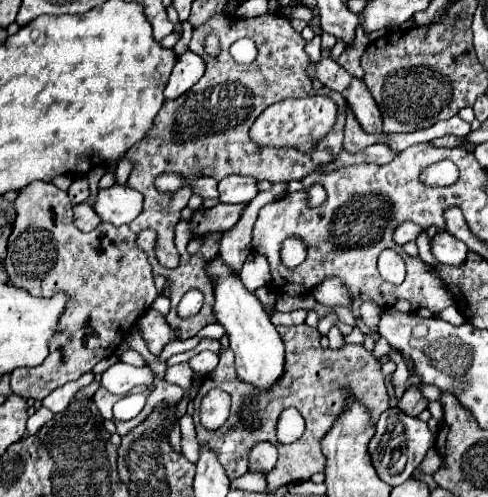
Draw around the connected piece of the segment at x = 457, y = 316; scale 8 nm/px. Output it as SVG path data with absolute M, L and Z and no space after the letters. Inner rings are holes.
M454 305L446 307L438 317L444 319L444 321L448 321L448 323L452 323L452 325L462 325L462 323L464 323L464 315L462 315L460 309L454 307Z

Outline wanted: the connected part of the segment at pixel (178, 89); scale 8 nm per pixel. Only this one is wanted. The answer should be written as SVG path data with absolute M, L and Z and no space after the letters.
M186 51L178 57L178 63L172 69L170 81L164 89L166 99L176 99L184 95L200 77L204 75L204 59L192 51Z

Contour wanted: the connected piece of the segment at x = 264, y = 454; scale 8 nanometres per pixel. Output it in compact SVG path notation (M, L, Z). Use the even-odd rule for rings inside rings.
M256 443L248 451L248 469L250 473L268 475L268 471L274 469L276 459L278 459L278 451L272 443Z

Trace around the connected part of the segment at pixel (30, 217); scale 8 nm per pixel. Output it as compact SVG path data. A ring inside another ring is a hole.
M46 181L30 183L28 187L18 191L14 201L14 227L8 239L8 255L6 255L6 271L8 281L16 287L28 289L32 295L54 295L58 289L70 295L70 303L60 317L60 333L50 343L50 355L36 367L20 367L10 373L10 387L16 395L28 399L44 399L54 389L62 387L68 381L78 379L80 375L94 369L94 365L116 353L116 347L132 333L140 315L150 309L152 301L158 297L152 279L152 267L144 251L140 251L136 243L136 233L130 231L128 225L112 225L100 223L90 233L80 233L72 225L72 207L68 193L54 187Z

